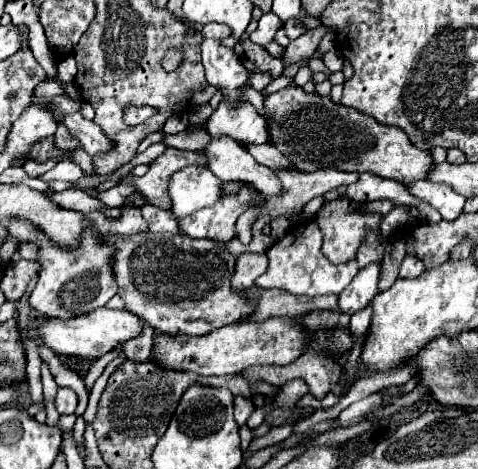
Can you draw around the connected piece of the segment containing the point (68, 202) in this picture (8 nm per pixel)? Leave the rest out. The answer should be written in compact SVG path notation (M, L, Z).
M63 190L63 192L47 192L45 194L49 200L53 200L55 204L63 206L63 208L71 208L71 210L77 210L77 212L89 212L89 210L105 210L107 216L111 218L117 218L119 216L119 210L117 208L105 208L103 202L99 202L97 198L89 196L87 192L83 190Z

